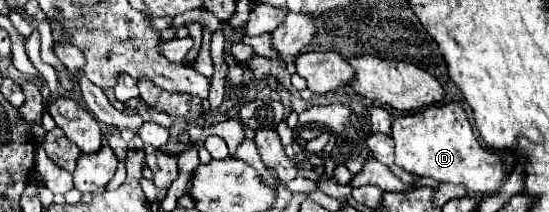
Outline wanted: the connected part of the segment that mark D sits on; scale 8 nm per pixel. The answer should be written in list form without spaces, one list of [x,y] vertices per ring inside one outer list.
[[[434,104],[430,108],[422,108],[418,114],[398,118],[392,124],[392,140],[396,144],[394,164],[412,174],[428,176],[442,184],[464,184],[474,196],[492,194],[502,184],[502,160],[496,152],[480,146],[460,104]]]

